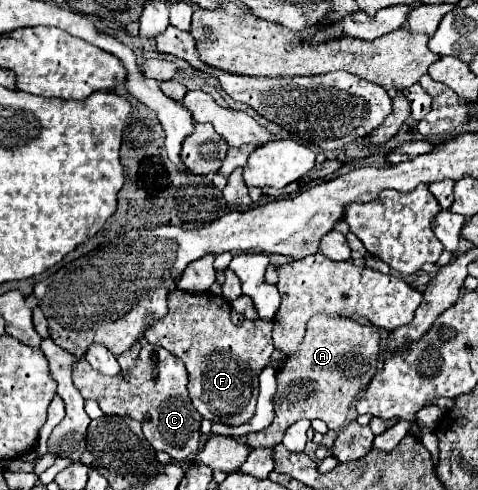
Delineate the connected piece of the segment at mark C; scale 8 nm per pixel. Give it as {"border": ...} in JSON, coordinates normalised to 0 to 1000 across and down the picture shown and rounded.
{"border":[[[301,704],[276,757],[251,757],[238,769],[197,757],[176,733],[155,745],[155,786],[176,814],[205,818],[222,847],[255,847],[297,863],[301,888],[326,920],[351,924],[364,941],[385,941],[414,916],[423,851],[393,806],[393,757],[381,733],[326,704]]]}

